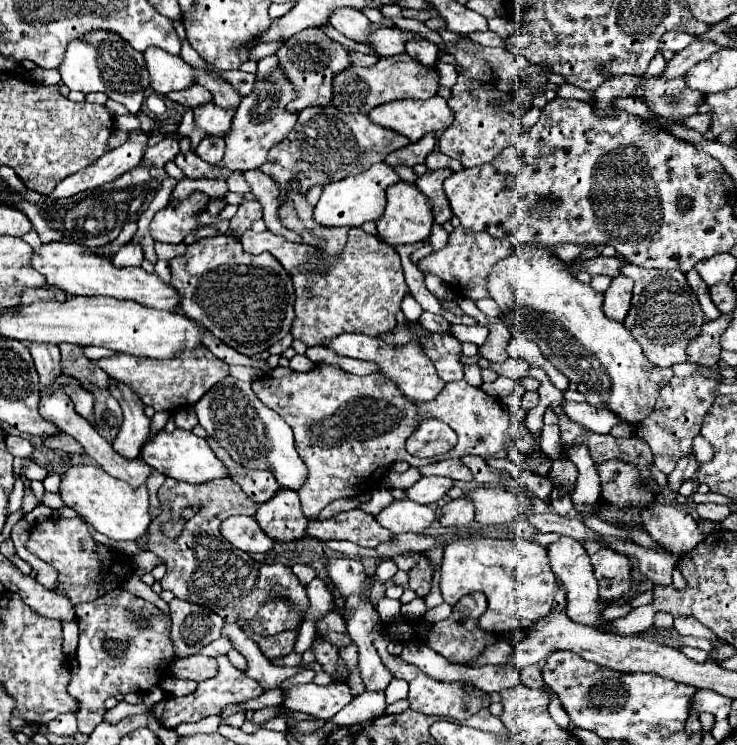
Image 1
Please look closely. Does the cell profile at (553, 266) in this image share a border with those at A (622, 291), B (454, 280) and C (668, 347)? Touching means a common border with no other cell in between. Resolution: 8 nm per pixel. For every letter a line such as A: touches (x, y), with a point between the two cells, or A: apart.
A: touches (605, 312)
B: touches (492, 269)
C: touches (642, 349)

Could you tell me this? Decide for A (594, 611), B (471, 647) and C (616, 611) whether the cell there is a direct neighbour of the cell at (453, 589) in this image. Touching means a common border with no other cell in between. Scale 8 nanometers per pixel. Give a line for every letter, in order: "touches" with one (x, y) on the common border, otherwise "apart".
A: touches (551, 568)
B: touches (483, 614)
C: apart

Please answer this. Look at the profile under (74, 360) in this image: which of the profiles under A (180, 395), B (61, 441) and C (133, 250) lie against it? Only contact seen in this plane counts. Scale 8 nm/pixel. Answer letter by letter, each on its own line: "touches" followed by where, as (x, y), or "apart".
A: touches (101, 369)
B: apart
C: apart

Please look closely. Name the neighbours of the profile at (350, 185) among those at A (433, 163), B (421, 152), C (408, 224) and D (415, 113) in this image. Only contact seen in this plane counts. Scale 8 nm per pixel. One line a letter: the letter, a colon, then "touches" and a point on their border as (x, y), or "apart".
A: apart
B: touches (389, 165)
C: touches (386, 199)
D: apart

